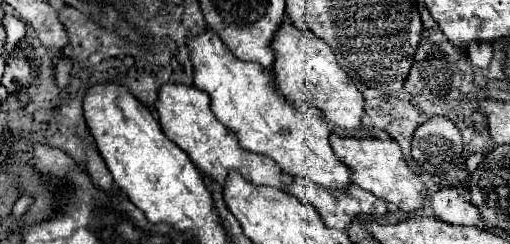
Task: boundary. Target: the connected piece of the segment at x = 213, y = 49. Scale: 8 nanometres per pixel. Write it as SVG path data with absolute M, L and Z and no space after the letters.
M207 31L199 37L189 39L189 49L191 49L191 59L193 59L193 67L195 67L195 87L209 93L211 97L211 111L215 113L215 117L237 135L239 145L245 151L263 155L273 159L279 169L291 177L301 175L311 179L313 183L327 187L327 189L347 189L353 181L351 181L351 171L347 169L347 165L343 165L331 145L329 145L329 125L327 121L323 121L319 117L319 113L315 113L315 109L307 109L307 105L303 105L303 109L295 109L295 105L291 105L283 95L279 95L279 91L275 89L273 77L267 77L263 73L263 69L259 69L259 65L255 63L243 63L239 59L233 57L233 53L215 37L215 33Z

